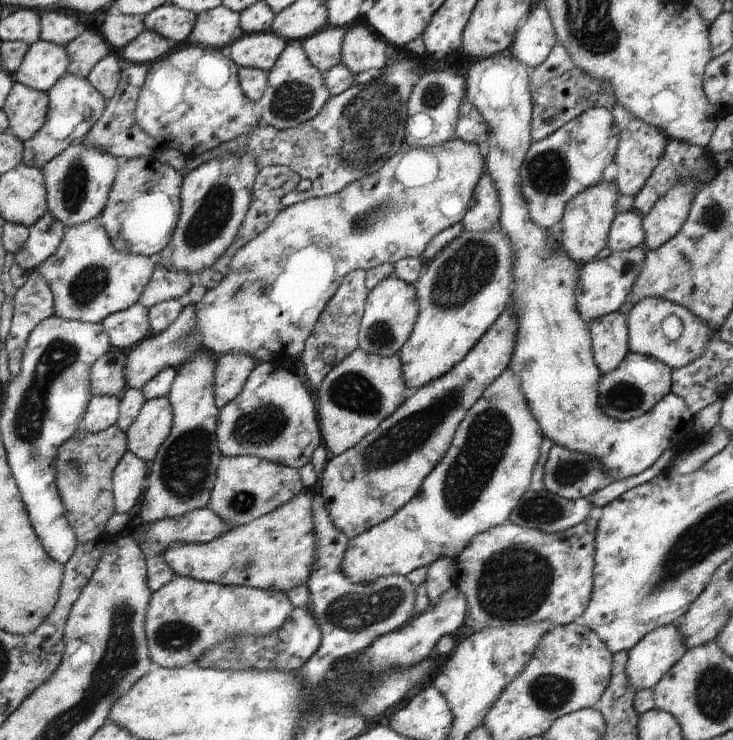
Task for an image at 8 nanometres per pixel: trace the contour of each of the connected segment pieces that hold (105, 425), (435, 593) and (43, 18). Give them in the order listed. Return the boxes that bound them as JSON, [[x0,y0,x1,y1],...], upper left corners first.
[[80,396,119,433],[424,558,457,606],[39,8,82,48]]

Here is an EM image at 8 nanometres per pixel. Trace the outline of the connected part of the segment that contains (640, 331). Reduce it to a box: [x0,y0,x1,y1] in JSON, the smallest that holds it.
[625,297,716,370]

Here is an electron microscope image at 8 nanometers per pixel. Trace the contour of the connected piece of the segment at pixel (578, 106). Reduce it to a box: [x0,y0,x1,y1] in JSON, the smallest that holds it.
[529,44,615,141]

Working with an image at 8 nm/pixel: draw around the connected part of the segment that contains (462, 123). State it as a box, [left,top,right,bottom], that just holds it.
[456,97,488,147]

